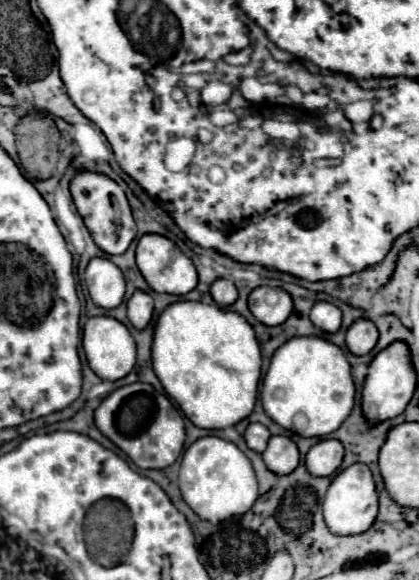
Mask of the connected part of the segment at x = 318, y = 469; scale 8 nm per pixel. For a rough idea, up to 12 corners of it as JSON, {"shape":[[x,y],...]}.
{"shape":[[323,439],[309,449],[305,467],[313,477],[333,475],[343,445]]}

